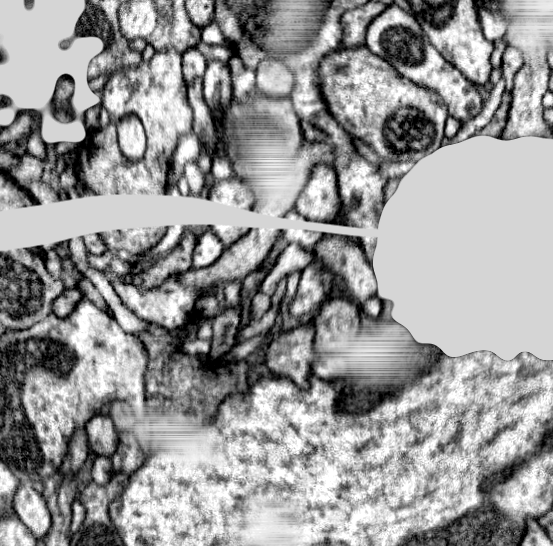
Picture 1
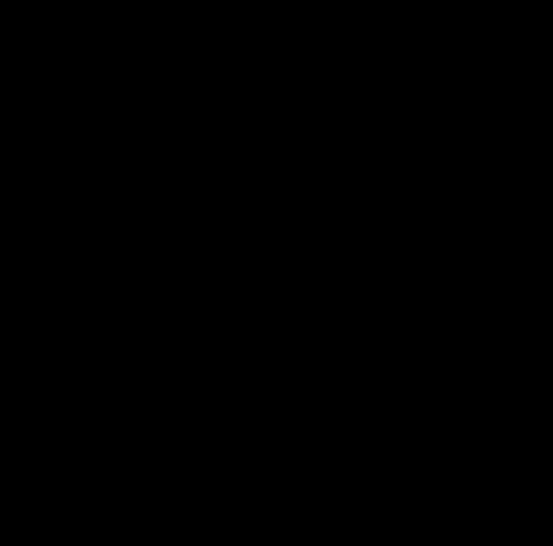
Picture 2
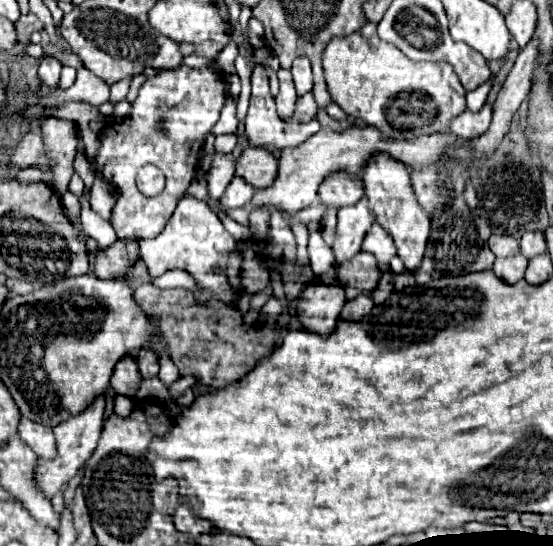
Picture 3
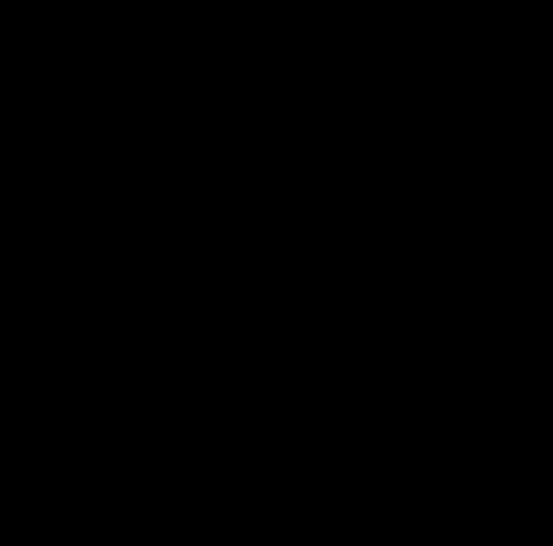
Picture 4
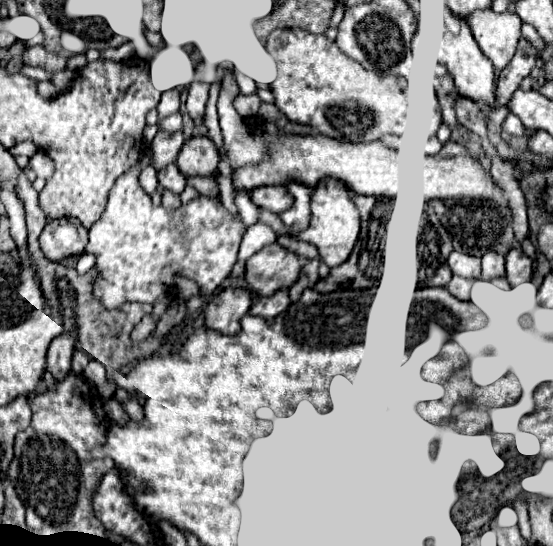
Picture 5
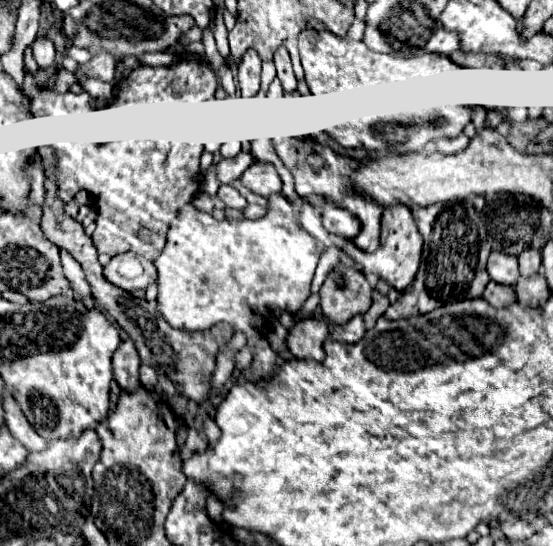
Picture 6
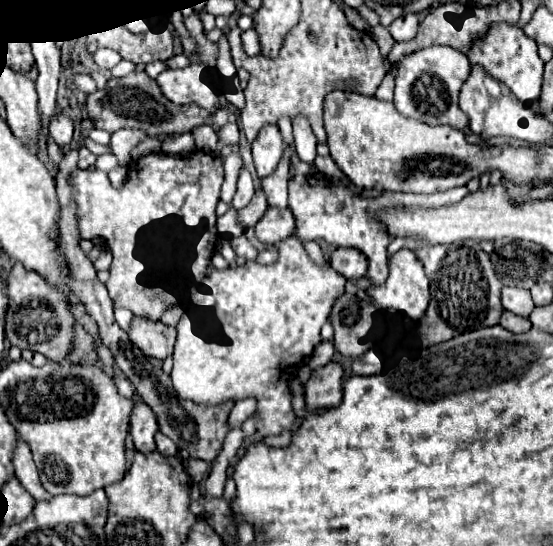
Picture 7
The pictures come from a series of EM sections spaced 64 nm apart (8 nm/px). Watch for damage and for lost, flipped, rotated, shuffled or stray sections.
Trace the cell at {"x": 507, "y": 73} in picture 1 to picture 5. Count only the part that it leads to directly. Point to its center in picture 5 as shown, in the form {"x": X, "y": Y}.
{"x": 498, "y": 34}

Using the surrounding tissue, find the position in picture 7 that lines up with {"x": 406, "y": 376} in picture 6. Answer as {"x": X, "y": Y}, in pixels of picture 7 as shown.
{"x": 427, "y": 407}

